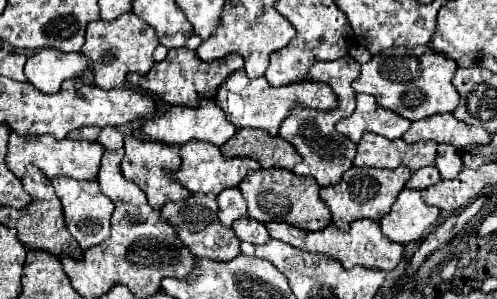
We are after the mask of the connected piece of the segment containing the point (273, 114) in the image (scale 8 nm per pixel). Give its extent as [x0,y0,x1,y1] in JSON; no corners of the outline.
[216,68,338,136]

